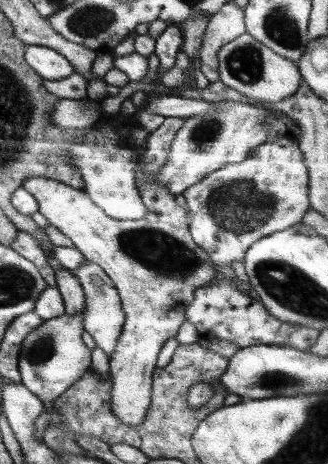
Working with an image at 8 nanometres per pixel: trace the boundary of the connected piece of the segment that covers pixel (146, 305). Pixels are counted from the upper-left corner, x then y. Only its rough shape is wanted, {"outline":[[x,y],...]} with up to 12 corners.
{"outline":[[186,120],[150,131],[148,215],[110,218],[82,189],[21,188],[117,287],[112,411],[138,426],[165,343],[220,272],[154,176]]}

